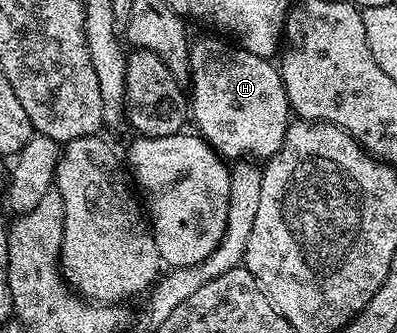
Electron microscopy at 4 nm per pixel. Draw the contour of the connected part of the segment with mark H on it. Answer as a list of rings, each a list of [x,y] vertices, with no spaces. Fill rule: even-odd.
[[[195,38],[190,45],[188,111],[192,116],[192,123],[198,126],[195,127],[197,134],[227,161],[270,159],[282,148],[286,131],[292,122],[290,102],[282,84],[282,75],[270,59],[256,57],[256,53],[248,53],[225,38],[214,38],[218,39]]]

